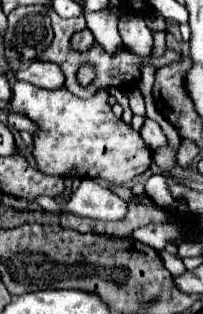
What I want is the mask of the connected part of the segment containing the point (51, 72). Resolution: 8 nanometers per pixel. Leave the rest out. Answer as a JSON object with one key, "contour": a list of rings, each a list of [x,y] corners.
{"contour":[[[31,61],[27,69],[17,73],[17,79],[33,83],[43,89],[55,89],[63,85],[63,71],[53,61]]]}

